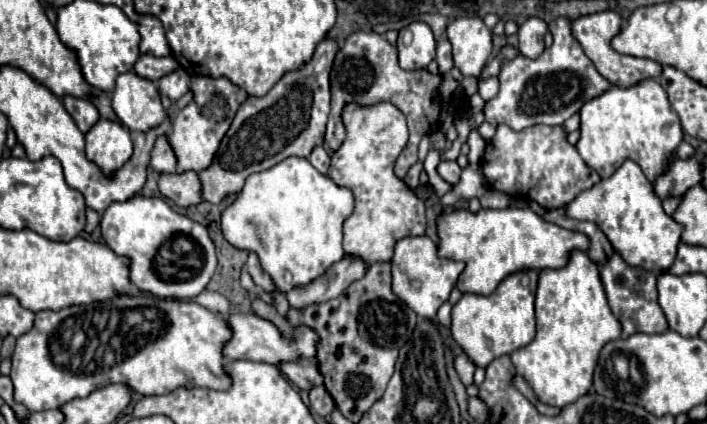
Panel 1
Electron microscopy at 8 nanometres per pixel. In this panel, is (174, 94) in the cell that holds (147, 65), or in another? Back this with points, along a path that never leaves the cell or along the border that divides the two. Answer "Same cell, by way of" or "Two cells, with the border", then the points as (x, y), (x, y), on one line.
Two cells, with the border (156, 82), (160, 81), (160, 78), (163, 78), (166, 74), (171, 74), (174, 70), (179, 70), (181, 67)

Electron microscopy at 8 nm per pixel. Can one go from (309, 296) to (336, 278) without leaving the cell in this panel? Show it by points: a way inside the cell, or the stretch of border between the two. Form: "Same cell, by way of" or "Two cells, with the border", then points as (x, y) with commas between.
Same cell, by way of (327, 296)

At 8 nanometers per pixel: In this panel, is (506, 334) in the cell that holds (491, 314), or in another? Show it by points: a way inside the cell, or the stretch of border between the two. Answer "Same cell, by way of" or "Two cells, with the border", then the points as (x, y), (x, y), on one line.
Same cell, by way of (499, 323)

